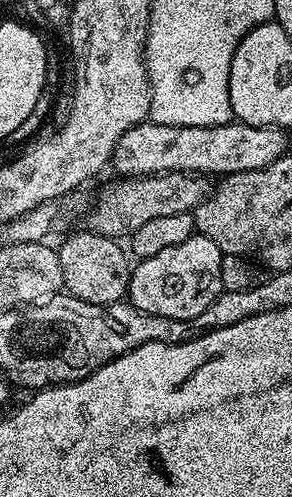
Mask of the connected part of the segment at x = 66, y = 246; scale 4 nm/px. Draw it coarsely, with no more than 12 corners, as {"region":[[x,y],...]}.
{"region":[[88,230],[57,249],[64,291],[111,305],[131,262],[116,239]]}

